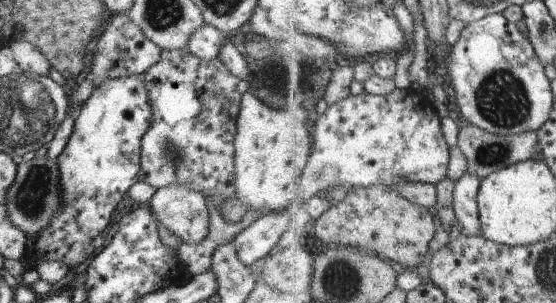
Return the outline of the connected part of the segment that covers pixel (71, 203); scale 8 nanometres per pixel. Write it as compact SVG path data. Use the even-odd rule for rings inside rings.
M127 75L104 80L93 88L88 99L82 103L74 118L73 129L66 146L56 158L59 171L60 207L53 212L49 222L39 232L26 235L26 247L21 258L25 270L33 269L41 260L57 260L68 268L79 266L93 252L91 240L98 234L103 236L109 219L125 191L136 183L140 161L140 140L150 127L150 106L141 76Z

